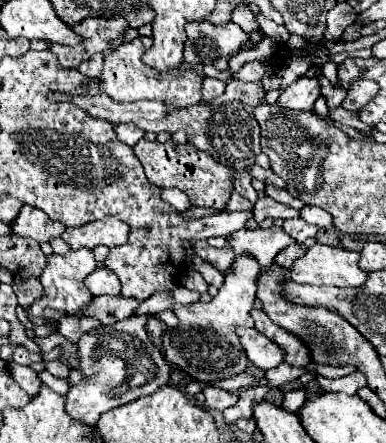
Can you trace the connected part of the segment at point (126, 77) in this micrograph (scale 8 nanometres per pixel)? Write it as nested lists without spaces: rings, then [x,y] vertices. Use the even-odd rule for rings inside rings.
[[[137,36],[131,42],[123,42],[111,56],[105,58],[105,68],[103,68],[103,90],[117,102],[137,102],[137,100],[161,100],[165,104],[177,106],[177,108],[187,108],[197,102],[201,102],[201,82],[203,78],[195,70],[169,70],[169,72],[159,72],[155,68],[149,68],[143,64],[141,56],[145,50],[152,46],[152,37]]]

